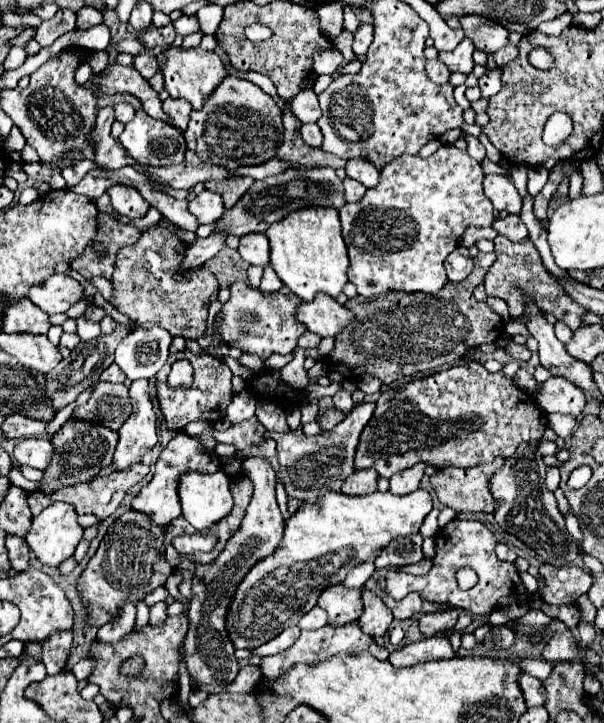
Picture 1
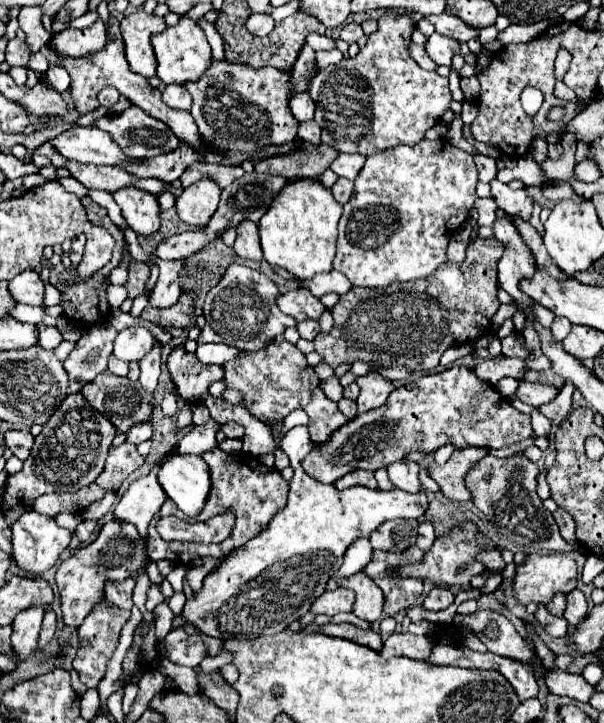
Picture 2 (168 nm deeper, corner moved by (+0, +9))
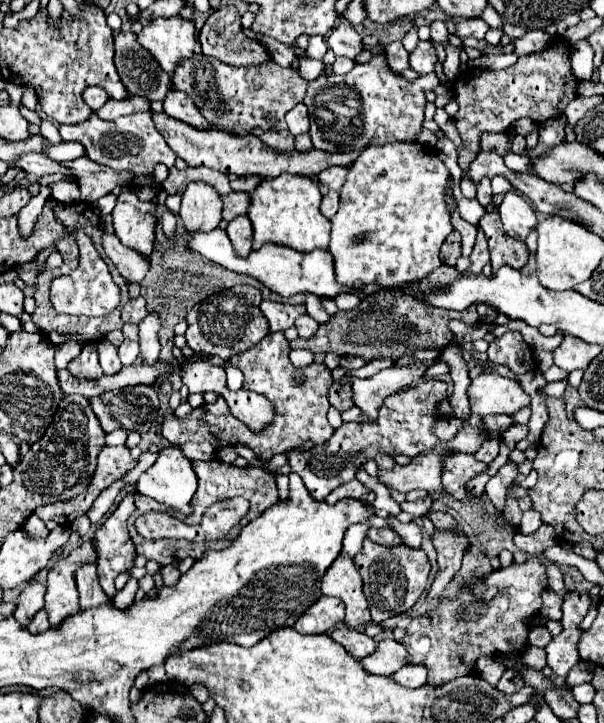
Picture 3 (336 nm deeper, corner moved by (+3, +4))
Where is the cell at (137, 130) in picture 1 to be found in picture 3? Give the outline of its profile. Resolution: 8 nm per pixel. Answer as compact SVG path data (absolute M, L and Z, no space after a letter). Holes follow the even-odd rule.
M95 113L85 123L79 125L61 125L59 127L63 141L81 141L87 149L87 157L99 161L101 165L109 165L113 169L127 169L135 173L153 173L157 163L165 163L173 167L177 153L165 143L163 135L155 129L151 121L151 113L131 113L119 117L115 121L103 121Z

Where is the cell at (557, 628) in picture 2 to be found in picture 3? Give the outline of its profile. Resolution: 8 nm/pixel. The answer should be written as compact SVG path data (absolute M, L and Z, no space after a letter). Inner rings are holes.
M539 625L539 627L533 627L529 631L529 645L537 645L537 647L547 647L547 643L551 641L551 633L547 627Z

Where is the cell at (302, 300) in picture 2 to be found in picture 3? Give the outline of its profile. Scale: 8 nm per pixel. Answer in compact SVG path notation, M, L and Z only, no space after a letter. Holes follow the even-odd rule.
M263 301L261 309L263 309L263 315L271 321L273 333L293 327L295 319L305 315L305 305L289 305L289 303L277 303L277 301Z

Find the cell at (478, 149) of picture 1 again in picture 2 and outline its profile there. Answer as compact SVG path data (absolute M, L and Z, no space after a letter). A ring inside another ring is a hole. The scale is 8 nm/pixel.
M476 154L474 160L476 160L476 168L480 172L480 180L486 182L486 184L490 184L490 180L494 180L496 178L496 172L498 172L496 160L494 158L488 158L488 156L482 156L482 154Z

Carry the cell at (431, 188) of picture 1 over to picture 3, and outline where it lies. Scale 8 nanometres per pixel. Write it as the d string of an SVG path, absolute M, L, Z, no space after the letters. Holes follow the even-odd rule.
M389 143L383 147L365 149L347 175L341 189L341 207L331 217L331 243L329 253L335 261L335 277L341 285L363 289L365 285L397 287L427 277L441 265L439 249L447 235L453 231L451 211L447 207L447 185L451 173L439 159L437 151L421 143Z

